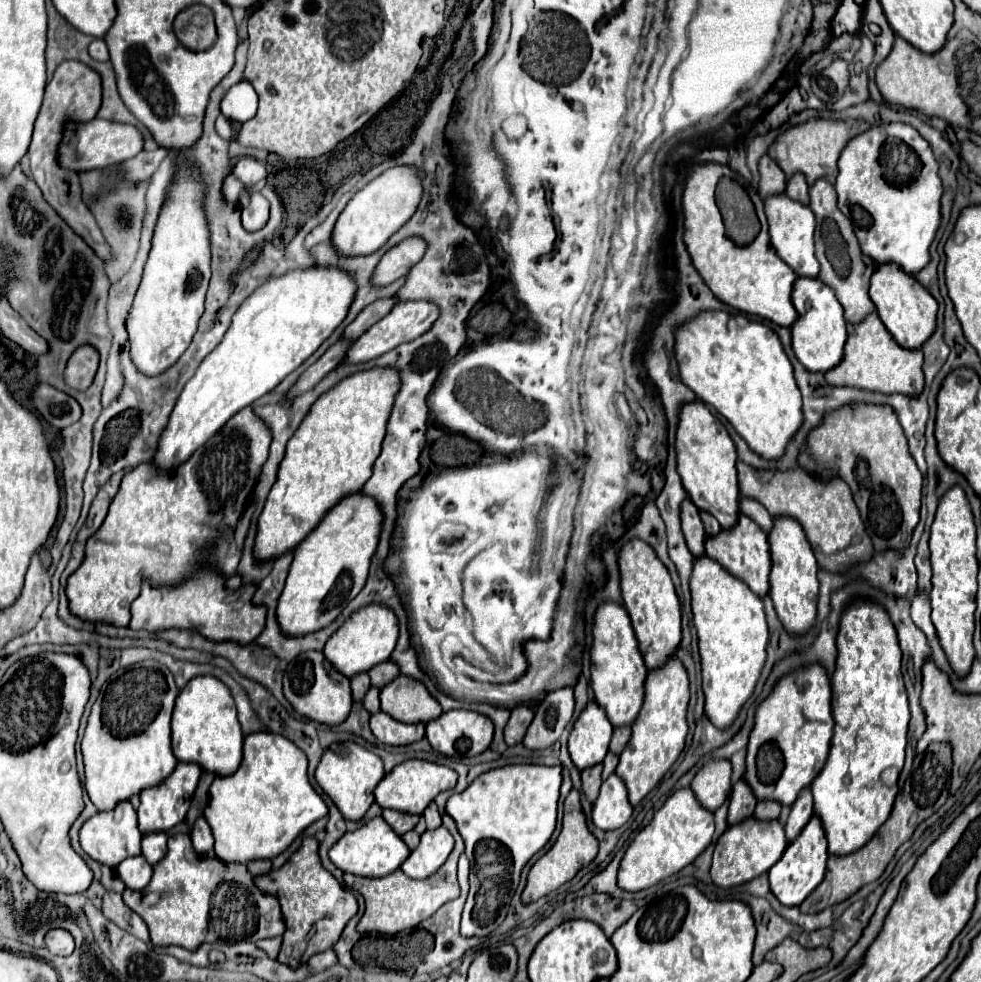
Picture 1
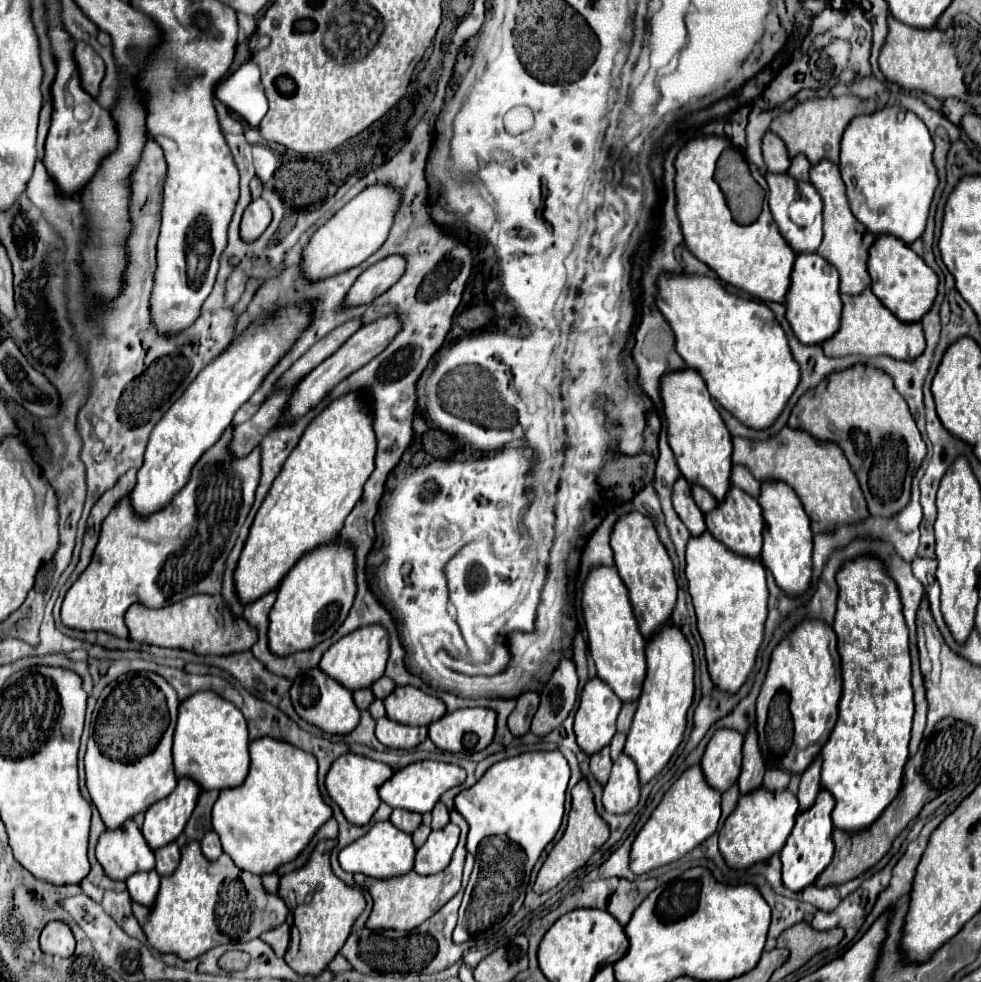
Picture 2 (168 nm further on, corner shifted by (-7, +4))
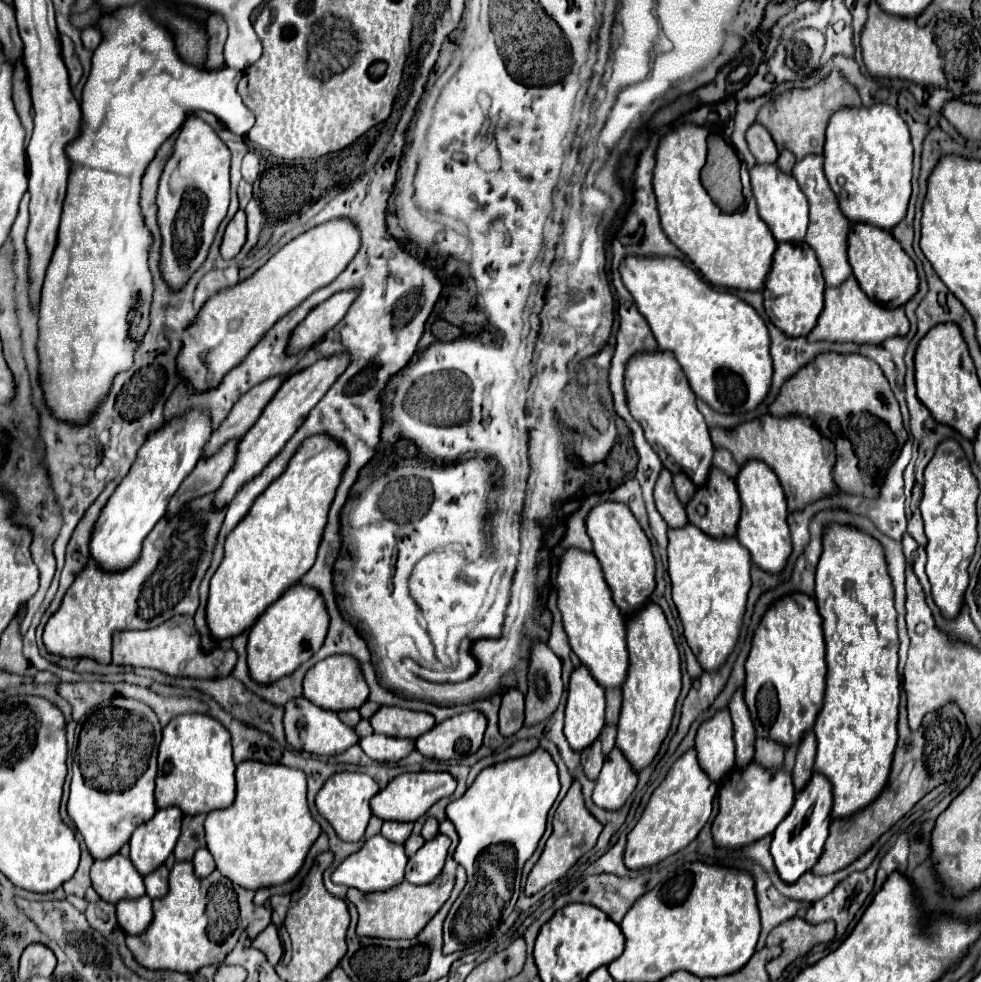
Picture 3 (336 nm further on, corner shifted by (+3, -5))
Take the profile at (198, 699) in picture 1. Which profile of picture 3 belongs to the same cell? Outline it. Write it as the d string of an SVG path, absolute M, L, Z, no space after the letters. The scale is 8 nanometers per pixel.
M182 714L164 728L158 748L156 804L158 808L176 806L186 816L208 814L228 808L234 802L234 762L230 752L230 734L206 714Z

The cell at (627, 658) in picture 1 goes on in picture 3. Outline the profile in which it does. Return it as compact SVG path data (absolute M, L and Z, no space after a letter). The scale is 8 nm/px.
M578 548L566 550L558 560L556 590L556 604L562 614L562 624L568 634L572 652L604 688L622 686L628 670L626 626L622 612L618 612L618 608L614 608L614 602L610 600L610 588L604 582L598 558L592 552Z

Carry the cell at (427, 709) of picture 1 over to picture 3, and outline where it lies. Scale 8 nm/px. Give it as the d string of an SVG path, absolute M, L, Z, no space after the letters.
M382 706L370 718L370 724L376 734L384 734L392 738L418 738L424 732L428 732L436 722L434 722L434 716L426 712Z

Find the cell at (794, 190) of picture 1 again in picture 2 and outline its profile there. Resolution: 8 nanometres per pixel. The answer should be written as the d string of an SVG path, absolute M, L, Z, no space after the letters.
M796 155L796 159L792 159L792 165L790 165L790 169L788 169L788 175L794 177L796 181L808 183L808 181L810 181L808 173L810 173L810 163L808 163L808 159L804 159L804 155Z

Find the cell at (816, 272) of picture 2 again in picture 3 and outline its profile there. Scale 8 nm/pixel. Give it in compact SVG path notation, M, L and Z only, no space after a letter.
M782 242L778 244L778 250L774 252L774 260L770 266L770 272L764 282L764 308L768 318L782 330L786 336L806 336L812 328L814 322L818 320L822 312L822 302L824 302L824 278L822 278L822 268L816 260L816 254L810 254L810 246L802 244L792 244L792 242Z

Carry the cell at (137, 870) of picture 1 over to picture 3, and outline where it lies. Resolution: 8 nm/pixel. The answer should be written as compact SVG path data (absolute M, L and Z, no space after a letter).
M142 896L138 900L124 900L116 904L118 926L132 936L140 936L152 922L152 900Z

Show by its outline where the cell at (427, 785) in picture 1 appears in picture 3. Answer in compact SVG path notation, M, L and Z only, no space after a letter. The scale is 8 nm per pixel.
M410 772L410 774L400 774L396 776L384 790L370 800L372 814L378 816L380 820L396 820L396 822L414 822L426 810L436 804L444 796L452 796L456 790L456 780L450 772Z

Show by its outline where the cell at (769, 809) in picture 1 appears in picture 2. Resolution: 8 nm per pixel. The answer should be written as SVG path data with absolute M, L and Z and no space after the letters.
M770 769L764 775L764 789L772 791L772 793L780 793L780 791L786 791L788 789L788 781L790 781L790 775L788 773Z

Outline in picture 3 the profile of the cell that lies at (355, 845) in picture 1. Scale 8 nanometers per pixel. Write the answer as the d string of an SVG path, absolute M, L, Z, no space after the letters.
M372 836L356 854L350 854L334 872L332 882L344 884L348 888L356 888L362 892L382 892L398 886L404 880L404 868L406 868L406 854L402 844L394 844L386 840L384 836Z

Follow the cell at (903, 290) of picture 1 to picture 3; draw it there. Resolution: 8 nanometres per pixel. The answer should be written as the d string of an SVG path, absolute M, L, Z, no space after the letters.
M852 224L848 234L848 262L860 288L880 304L904 304L918 290L918 274L914 262L888 230L874 228L872 224Z

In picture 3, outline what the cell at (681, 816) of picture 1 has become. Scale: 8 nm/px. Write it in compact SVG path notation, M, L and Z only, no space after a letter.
M690 748L688 752L684 752L668 770L664 782L650 796L650 802L644 808L638 824L630 830L624 864L630 870L640 870L646 866L654 866L688 846L708 822L716 790L718 784L712 782L708 774L700 768L696 750Z

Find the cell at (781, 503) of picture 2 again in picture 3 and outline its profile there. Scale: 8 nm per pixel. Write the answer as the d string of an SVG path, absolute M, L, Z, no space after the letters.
M748 460L740 466L740 472L736 476L736 486L742 504L742 514L736 530L738 542L750 550L752 562L758 568L766 572L780 572L786 566L786 560L792 552L792 542L786 522L786 514L788 514L786 496L776 474L762 460Z

